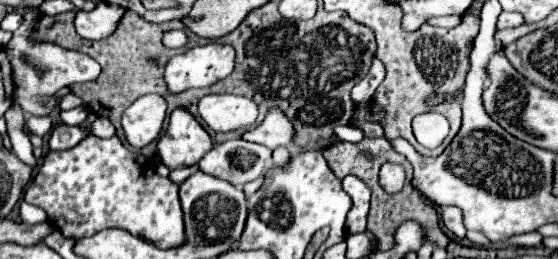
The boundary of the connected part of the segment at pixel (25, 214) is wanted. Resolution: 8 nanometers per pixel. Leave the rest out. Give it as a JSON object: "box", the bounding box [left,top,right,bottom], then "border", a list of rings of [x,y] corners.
{"box":[19,202,47,224],"border":[[[19,202],[19,216],[25,224],[37,224],[37,222],[47,222],[47,214],[41,212],[41,208],[31,206],[27,202]]]}

